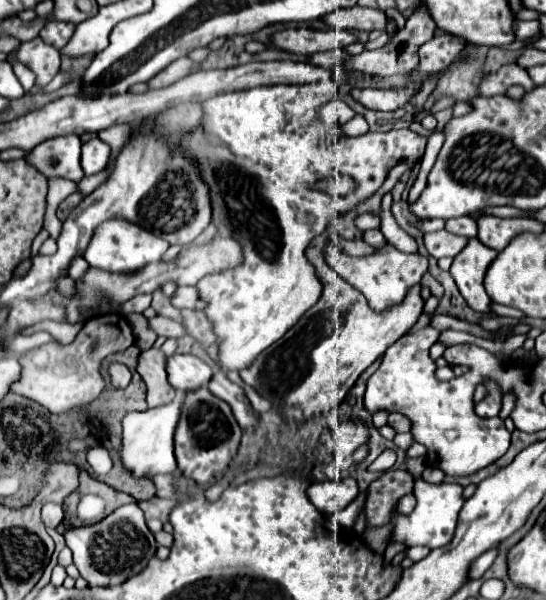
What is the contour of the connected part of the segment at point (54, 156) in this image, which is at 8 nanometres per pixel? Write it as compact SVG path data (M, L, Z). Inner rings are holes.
M64 135L64 137L52 137L42 141L38 147L26 153L26 161L46 175L46 179L62 177L80 181L84 177L84 171L80 167L80 147L82 141L78 135Z

